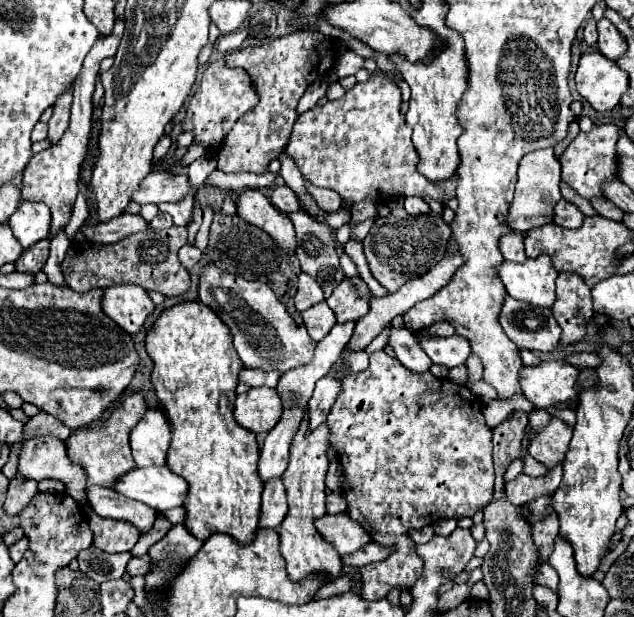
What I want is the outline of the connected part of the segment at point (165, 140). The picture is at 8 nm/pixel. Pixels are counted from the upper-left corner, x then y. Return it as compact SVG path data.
M162 135L162 139L160 139L160 143L156 143L156 149L153 152L154 161L157 162L170 151L170 145L172 145L172 139L168 137L168 135Z

